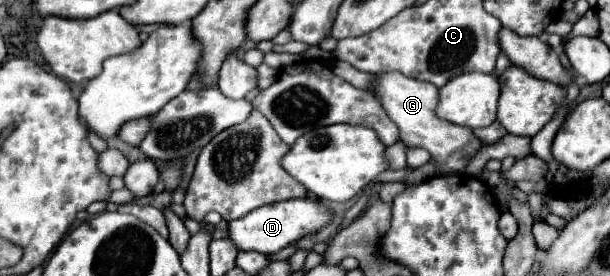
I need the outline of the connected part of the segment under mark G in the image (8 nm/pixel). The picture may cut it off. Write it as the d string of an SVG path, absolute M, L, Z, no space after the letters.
M385 72L375 76L371 90L381 102L387 116L399 126L399 142L407 148L425 148L435 160L437 174L463 172L467 160L483 146L479 140L475 140L469 128L459 128L447 124L445 120L437 120L435 104L439 102L439 90L433 84L423 84L421 80L407 78L399 72Z

